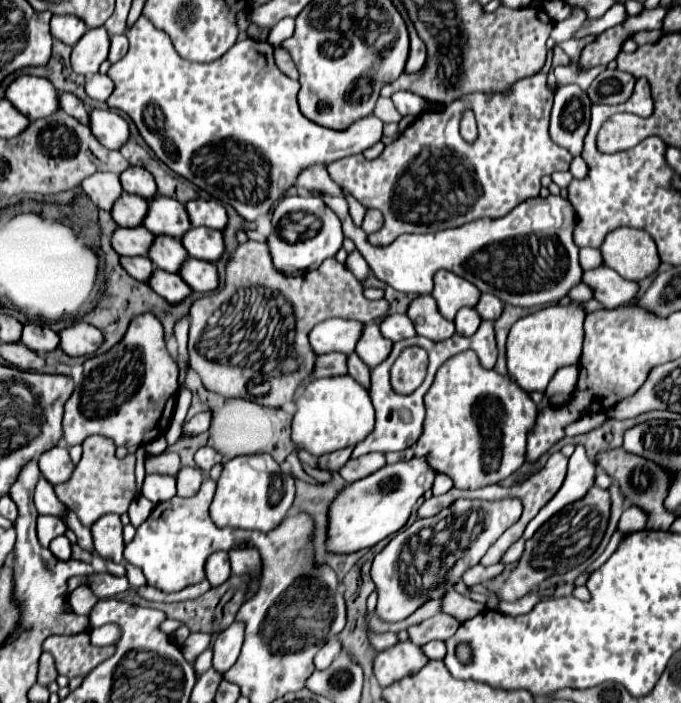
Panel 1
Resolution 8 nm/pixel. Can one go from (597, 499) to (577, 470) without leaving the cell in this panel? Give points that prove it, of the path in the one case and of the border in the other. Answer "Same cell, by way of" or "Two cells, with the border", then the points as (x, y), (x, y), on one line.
Two cells, with the border (546, 521), (560, 513), (561, 509), (564, 509), (566, 506), (585, 498), (588, 492), (594, 488)

